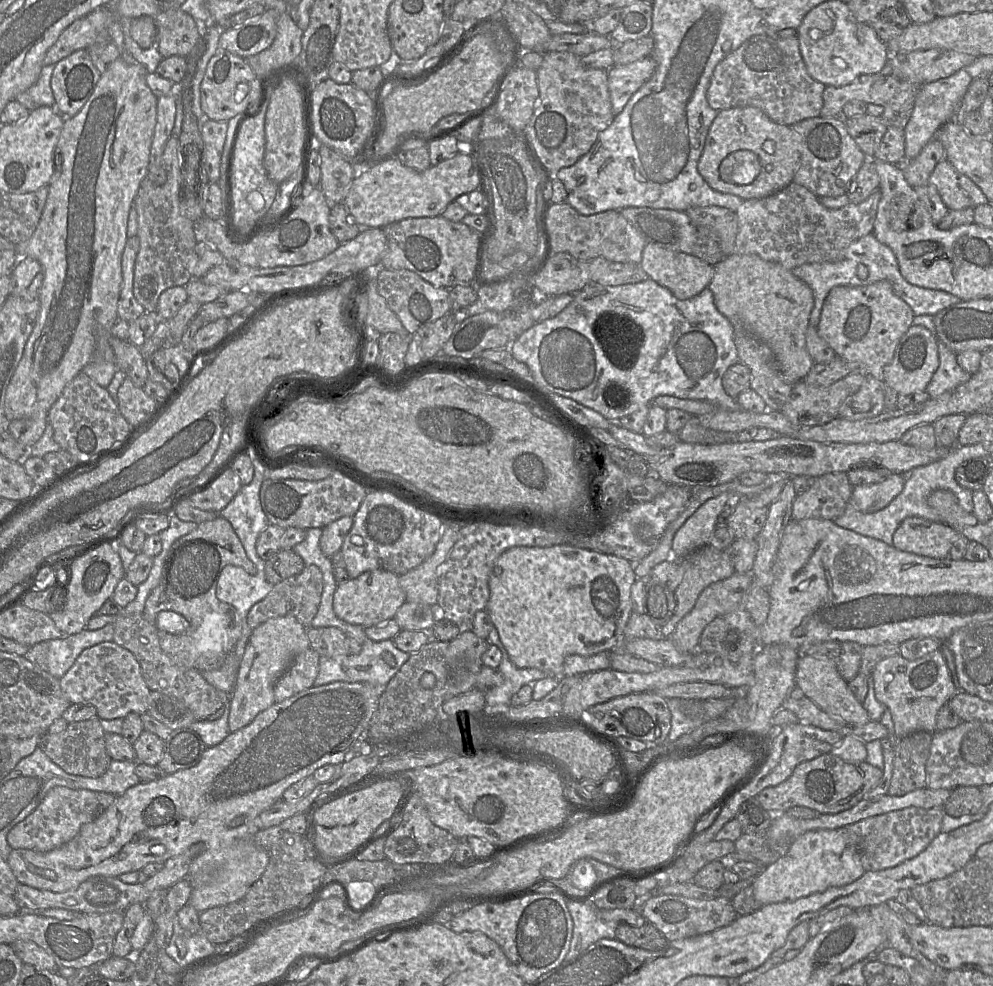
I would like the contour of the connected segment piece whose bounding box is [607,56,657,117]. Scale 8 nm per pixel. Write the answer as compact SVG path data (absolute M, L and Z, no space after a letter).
M651 57L622 66L612 66L607 71L608 90L615 116L621 113L632 95L639 90L654 74L656 62Z

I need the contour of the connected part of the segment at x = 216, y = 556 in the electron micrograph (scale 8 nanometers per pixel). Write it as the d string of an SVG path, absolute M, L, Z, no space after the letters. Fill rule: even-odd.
M221 516L198 524L196 529L180 537L172 544L165 558L159 583L150 592L141 614L153 625L156 625L157 615L161 611L176 612L189 622L189 629L179 635L158 631L161 649L177 665L203 672L219 668L225 659L233 654L233 650L242 633L241 617L232 605L220 601L216 596L218 577L227 565L239 566L250 575L256 575L257 573L256 566L247 557L245 549L231 523Z

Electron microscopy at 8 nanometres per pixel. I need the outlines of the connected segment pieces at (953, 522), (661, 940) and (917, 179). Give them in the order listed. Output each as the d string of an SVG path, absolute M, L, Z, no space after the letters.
M949 490L933 491L928 499L928 505L941 517L943 523L956 531L965 526L975 526L977 518L972 513L964 511L955 495Z
M642 923L639 926L618 925L616 939L622 943L648 951L658 951L664 948L668 940L651 923Z
M938 138L928 142L921 152L912 160L907 160L903 165L904 176L913 187L929 184L929 178L938 162L946 159L943 144Z

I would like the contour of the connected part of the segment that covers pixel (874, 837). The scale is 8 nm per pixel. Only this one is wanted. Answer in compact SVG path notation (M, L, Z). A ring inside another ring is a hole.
M908 807L866 818L845 826L845 829L858 847L864 870L878 871L897 866L922 852L941 832L944 815L944 807Z

